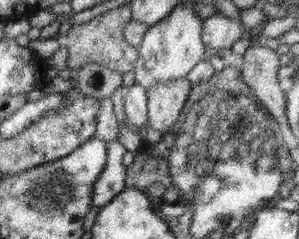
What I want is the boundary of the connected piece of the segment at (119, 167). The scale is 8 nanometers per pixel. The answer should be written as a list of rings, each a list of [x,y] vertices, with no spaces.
[[[117,140],[107,142],[106,146],[108,156],[105,167],[94,181],[94,186],[92,187],[91,213],[97,213],[97,209],[107,205],[113,197],[121,192],[124,186],[123,181],[126,178],[127,167],[123,165],[125,147]]]

